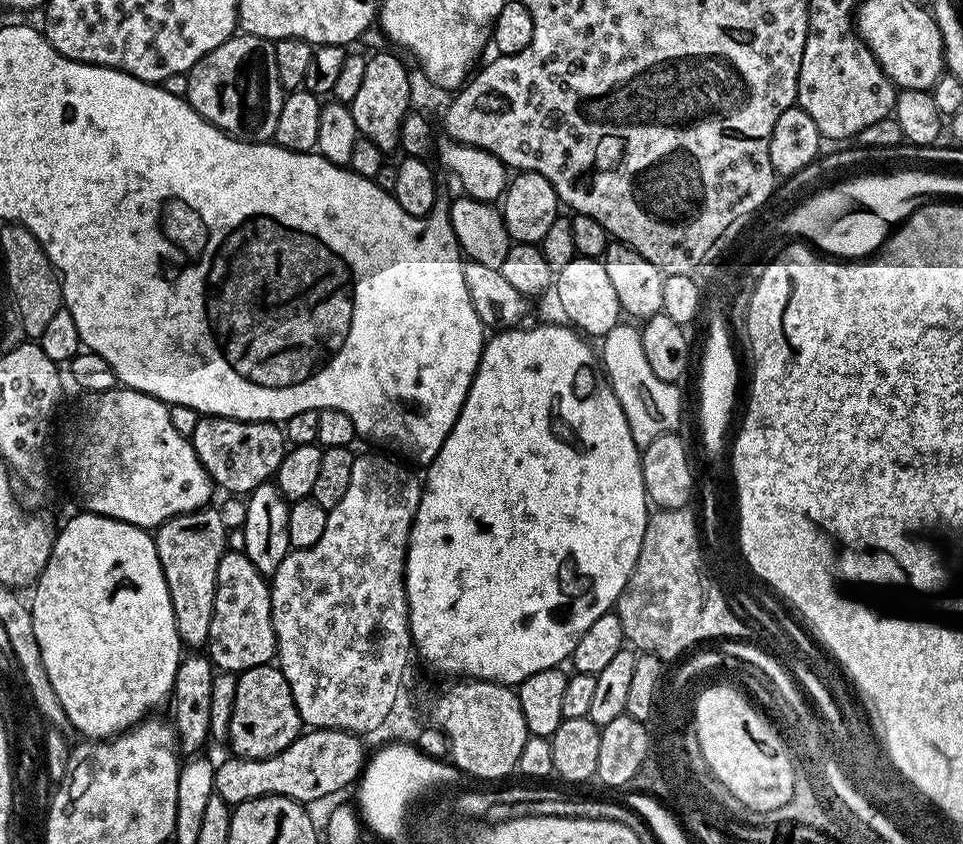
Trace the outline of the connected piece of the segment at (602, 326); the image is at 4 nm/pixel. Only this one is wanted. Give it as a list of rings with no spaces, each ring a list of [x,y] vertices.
[[[577,256],[575,260],[566,262],[554,276],[554,293],[560,308],[564,311],[563,319],[571,327],[579,330],[585,337],[603,338],[616,324],[621,323],[622,313],[618,302],[618,293],[606,275],[603,259],[595,260],[585,256]]]

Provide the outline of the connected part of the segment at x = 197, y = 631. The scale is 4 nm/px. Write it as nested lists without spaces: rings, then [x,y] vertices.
[[[205,506],[196,512],[175,516],[155,529],[154,539],[158,558],[162,566],[162,574],[166,578],[166,586],[170,590],[170,602],[174,606],[174,622],[180,635],[180,643],[185,649],[200,650],[208,643],[210,618],[214,618],[214,594],[218,586],[218,564],[222,562],[225,551],[229,547],[228,536],[230,536],[230,530],[222,522],[222,514],[219,507],[216,506]]]

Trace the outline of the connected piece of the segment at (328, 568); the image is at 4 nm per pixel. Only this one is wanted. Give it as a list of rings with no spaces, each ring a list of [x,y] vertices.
[[[357,455],[354,462],[354,471],[350,473],[350,486],[346,495],[338,506],[330,509],[326,518],[326,530],[322,530],[322,538],[309,548],[298,548],[289,551],[286,558],[282,558],[282,566],[270,577],[272,590],[272,621],[276,635],[275,663],[282,670],[286,682],[290,682],[290,694],[294,694],[294,706],[298,710],[301,721],[309,729],[335,728],[355,734],[365,734],[381,725],[382,720],[393,709],[394,698],[397,691],[406,684],[404,671],[408,668],[408,659],[414,656],[414,645],[410,634],[408,621],[408,599],[404,585],[404,563],[408,553],[408,539],[414,522],[414,514],[418,510],[422,480],[419,475],[411,472],[411,467],[405,466],[399,459],[388,456],[363,456]]]

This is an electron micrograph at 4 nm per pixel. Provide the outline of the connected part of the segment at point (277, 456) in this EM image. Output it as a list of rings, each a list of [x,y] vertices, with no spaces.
[[[205,415],[199,422],[198,426],[194,426],[194,434],[190,437],[194,450],[198,454],[198,458],[202,462],[202,466],[208,472],[208,476],[212,479],[213,485],[217,489],[225,488],[225,493],[228,494],[247,494],[253,492],[260,484],[267,484],[275,477],[278,466],[282,462],[286,451],[286,441],[284,439],[284,433],[275,423],[266,420],[231,420],[228,416],[210,416]]]

